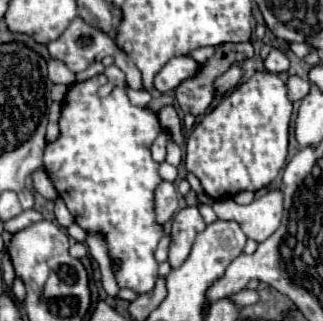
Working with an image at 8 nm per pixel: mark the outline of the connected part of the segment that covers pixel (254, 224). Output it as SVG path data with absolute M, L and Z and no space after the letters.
M269 191L261 197L257 197L249 205L239 205L233 199L217 201L217 203L213 203L213 209L215 209L219 219L237 221L249 239L261 243L271 233L275 233L275 229L281 223L283 193Z

